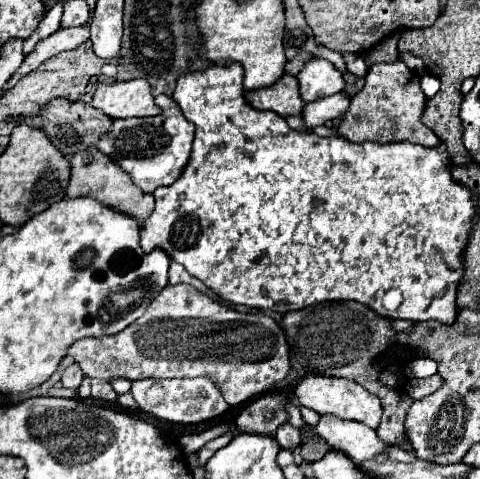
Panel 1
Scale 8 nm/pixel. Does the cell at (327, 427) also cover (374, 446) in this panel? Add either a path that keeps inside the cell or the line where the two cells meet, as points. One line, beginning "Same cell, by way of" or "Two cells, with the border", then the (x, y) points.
Same cell, by way of (349, 435)

